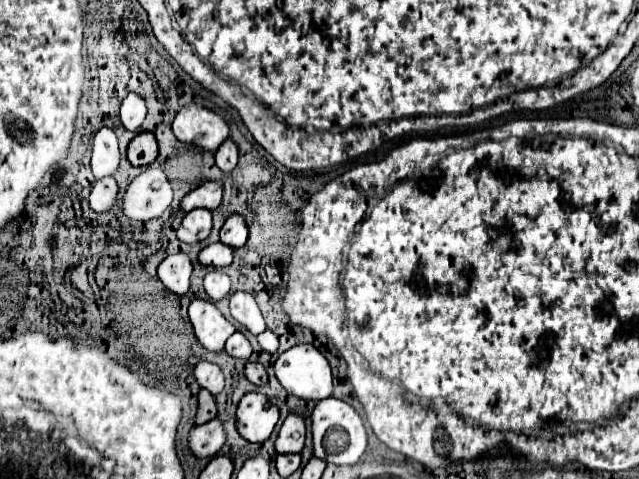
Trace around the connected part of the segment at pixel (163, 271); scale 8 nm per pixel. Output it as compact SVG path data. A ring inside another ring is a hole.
M178 252L168 256L158 266L158 278L164 284L164 288L176 296L186 296L190 290L190 274L192 274L192 262L186 254Z

